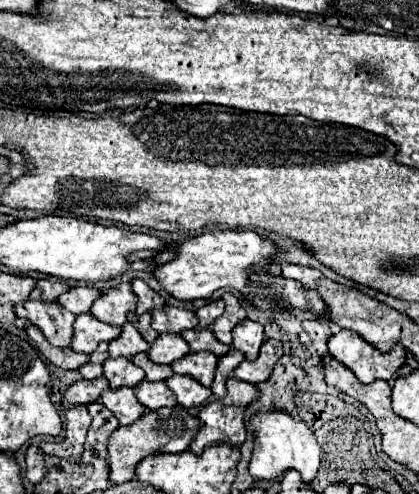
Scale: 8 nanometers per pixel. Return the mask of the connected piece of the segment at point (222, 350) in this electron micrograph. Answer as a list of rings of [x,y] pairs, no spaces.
[[[194,328],[194,330],[186,330],[182,334],[182,338],[188,342],[190,350],[192,352],[202,352],[202,350],[208,350],[212,354],[216,354],[218,358],[226,356],[230,352],[230,346],[222,344],[216,340],[216,336],[212,334],[212,330],[208,328]]]

